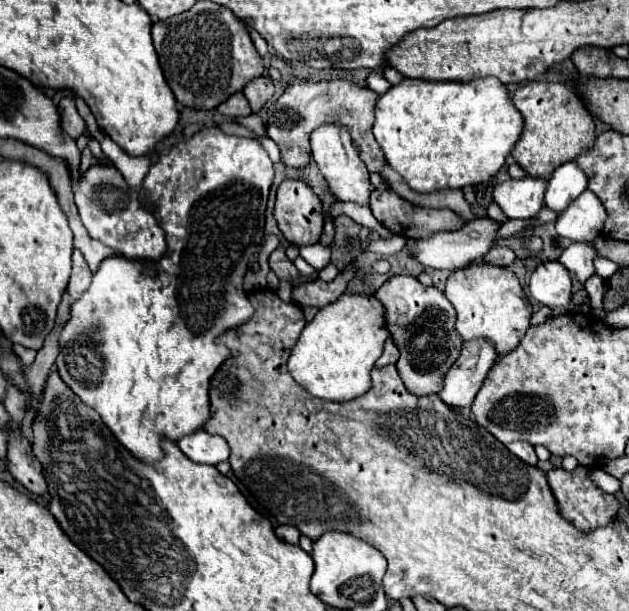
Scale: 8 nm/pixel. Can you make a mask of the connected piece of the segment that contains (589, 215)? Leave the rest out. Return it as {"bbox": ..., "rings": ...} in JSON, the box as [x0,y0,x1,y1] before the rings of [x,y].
{"bbox":[557,191,607,241],"rings":[[[587,191],[559,215],[557,233],[571,241],[591,241],[597,239],[603,231],[605,219],[607,213],[599,197]]]}

